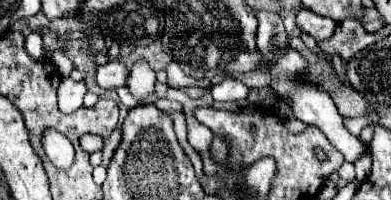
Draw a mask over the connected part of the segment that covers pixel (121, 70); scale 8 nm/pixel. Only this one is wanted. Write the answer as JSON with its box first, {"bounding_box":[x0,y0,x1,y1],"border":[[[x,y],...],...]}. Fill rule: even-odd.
{"bounding_box":[97,59,129,89],"border":[[[113,59],[113,61],[105,63],[97,71],[97,83],[99,83],[101,89],[119,89],[119,87],[125,87],[127,79],[129,79],[129,69],[119,59]]]}

